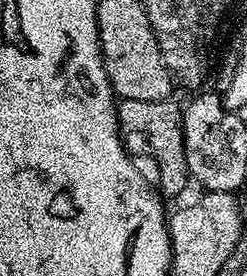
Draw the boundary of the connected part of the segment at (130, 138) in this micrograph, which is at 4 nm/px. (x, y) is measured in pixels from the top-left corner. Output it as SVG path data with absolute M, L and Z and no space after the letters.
M123 98L117 103L118 107L118 129L127 147L133 148L137 144L138 138L146 145L146 150L158 161L158 182L160 194L163 199L174 198L188 183L188 171L186 169L186 153L184 152L184 132L182 131L182 111L181 105L177 106L174 100L165 102L145 102L144 100L132 100Z

